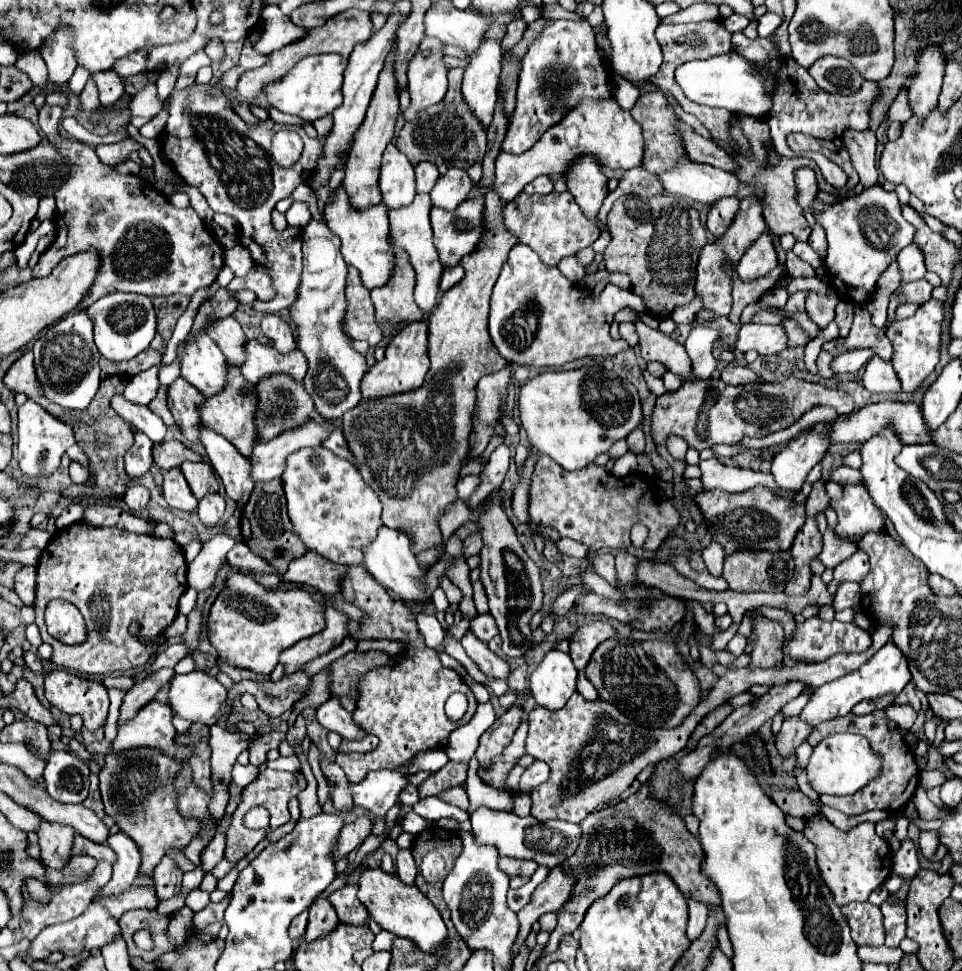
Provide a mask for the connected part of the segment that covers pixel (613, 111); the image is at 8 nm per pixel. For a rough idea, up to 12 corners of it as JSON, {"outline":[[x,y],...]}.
{"outline":[[614,98],[584,100],[528,152],[500,152],[492,190],[532,178],[582,156],[642,166],[640,124]]}

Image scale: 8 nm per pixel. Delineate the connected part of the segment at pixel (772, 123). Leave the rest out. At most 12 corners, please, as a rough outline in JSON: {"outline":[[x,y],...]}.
{"outline":[[782,58],[768,114],[776,152],[786,136],[840,138],[866,130],[876,82],[822,92],[810,72]]}

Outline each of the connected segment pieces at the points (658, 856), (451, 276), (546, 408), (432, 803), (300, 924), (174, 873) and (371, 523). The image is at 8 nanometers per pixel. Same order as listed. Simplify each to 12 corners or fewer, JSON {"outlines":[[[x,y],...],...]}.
{"outlines":[[[652,796],[580,822],[578,878],[544,954],[624,878],[664,872],[686,898],[720,906],[704,850]],[[460,264],[444,268],[440,290],[452,288],[464,276]],[[612,370],[544,372],[520,390],[538,448],[512,510],[524,524],[540,454],[582,470],[642,422]],[[436,796],[422,798],[414,812],[430,822],[468,820],[468,812]],[[306,910],[292,920],[290,938],[304,936],[308,912]],[[170,856],[154,868],[156,892],[168,900],[180,892],[184,872]],[[322,446],[288,456],[288,516],[304,546],[362,564],[382,504]]]}

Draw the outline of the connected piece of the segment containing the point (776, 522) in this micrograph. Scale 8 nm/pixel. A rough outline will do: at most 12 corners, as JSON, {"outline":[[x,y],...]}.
{"outline":[[764,486],[698,492],[726,554],[788,550],[804,504]]}

